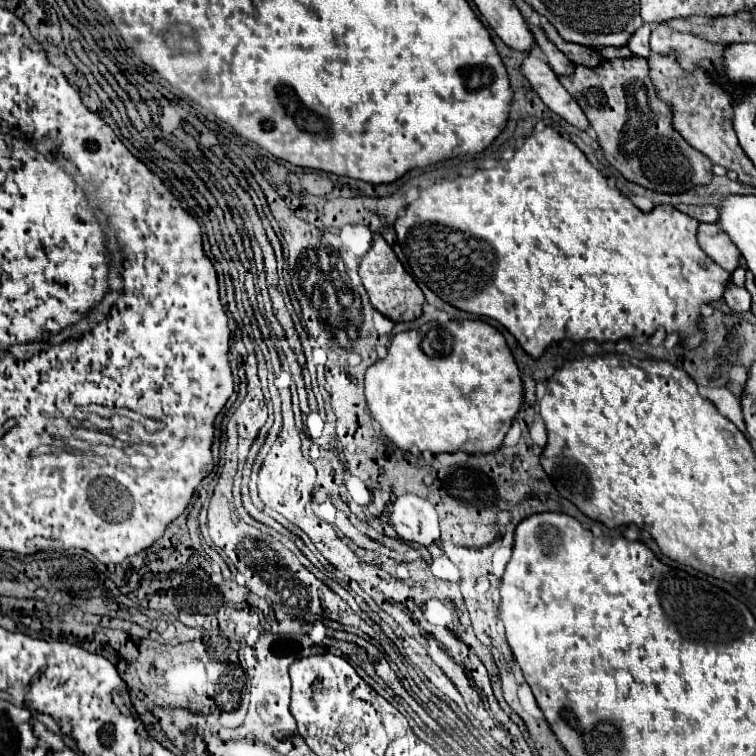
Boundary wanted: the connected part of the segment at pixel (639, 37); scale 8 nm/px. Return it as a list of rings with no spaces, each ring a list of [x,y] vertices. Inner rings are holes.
[[[644,23],[644,25],[642,25],[642,27],[632,35],[632,41],[628,43],[628,49],[632,49],[634,55],[642,55],[644,59],[650,57],[650,47],[648,47],[650,31],[652,31],[652,25]]]

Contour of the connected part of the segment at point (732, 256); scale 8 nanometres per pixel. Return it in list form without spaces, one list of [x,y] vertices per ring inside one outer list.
[[[702,223],[698,229],[700,247],[724,269],[734,271],[738,267],[740,253],[734,241],[718,227],[710,223]]]

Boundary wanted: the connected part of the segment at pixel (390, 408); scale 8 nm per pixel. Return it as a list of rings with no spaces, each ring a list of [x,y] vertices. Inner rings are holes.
[[[448,321],[426,323],[420,329],[398,333],[392,339],[386,359],[366,371],[366,401],[370,415],[380,423],[382,433],[398,447],[408,451],[416,445],[430,453],[490,453],[502,445],[514,417],[524,403],[524,387],[518,365],[508,349],[504,335],[486,321]]]

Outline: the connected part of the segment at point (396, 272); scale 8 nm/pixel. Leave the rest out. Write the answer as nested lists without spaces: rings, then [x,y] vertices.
[[[374,235],[374,243],[372,243],[370,251],[362,257],[360,277],[362,277],[362,283],[368,291],[368,297],[370,297],[372,305],[382,315],[386,315],[388,319],[398,323],[398,321],[412,321],[412,319],[418,319],[422,315],[424,293],[416,285],[416,281],[408,275],[408,271],[402,267],[402,263],[398,261],[392,247],[384,241],[382,235]]]

